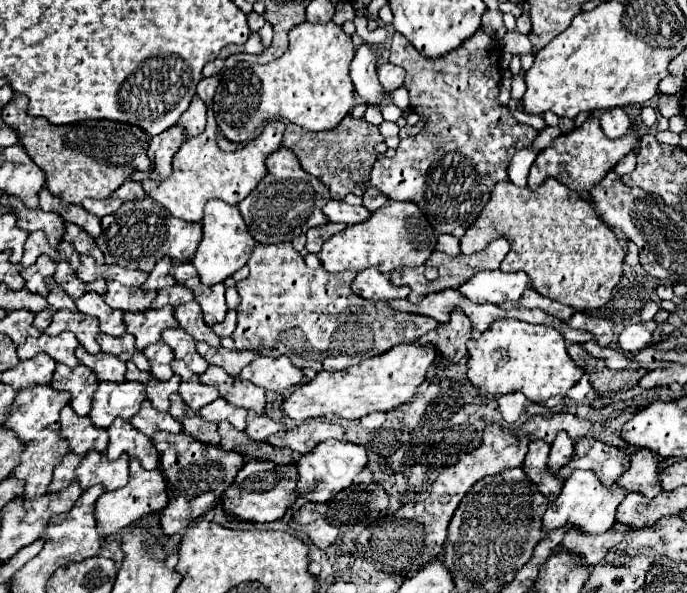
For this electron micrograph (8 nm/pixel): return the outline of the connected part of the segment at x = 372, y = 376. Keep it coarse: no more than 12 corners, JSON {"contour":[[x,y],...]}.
{"contour":[[404,343],[320,371],[282,409],[296,421],[360,419],[408,403],[436,359]]}

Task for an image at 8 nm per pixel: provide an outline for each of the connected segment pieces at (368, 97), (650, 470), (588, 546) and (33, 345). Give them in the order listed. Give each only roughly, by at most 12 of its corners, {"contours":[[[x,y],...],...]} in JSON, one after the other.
{"contours":[[[358,45],[350,79],[364,103],[380,103],[382,117],[402,111],[384,97],[376,77],[380,49]],[[638,449],[630,469],[616,481],[646,497],[660,493],[658,457]],[[616,523],[606,533],[580,533],[570,529],[562,545],[596,565],[610,547],[620,543],[628,525]],[[68,331],[42,333],[18,347],[20,359],[48,353],[56,363],[76,367],[80,343]]]}

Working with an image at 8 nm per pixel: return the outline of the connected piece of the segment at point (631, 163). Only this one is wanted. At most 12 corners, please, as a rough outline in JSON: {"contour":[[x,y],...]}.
{"contour":[[636,147],[628,157],[620,159],[620,165],[614,169],[616,175],[632,173],[636,169]]}

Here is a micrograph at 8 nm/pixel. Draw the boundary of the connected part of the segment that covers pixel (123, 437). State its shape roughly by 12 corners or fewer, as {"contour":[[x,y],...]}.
{"contour":[[118,417],[108,427],[108,459],[124,451],[144,469],[160,465],[150,437]]}

